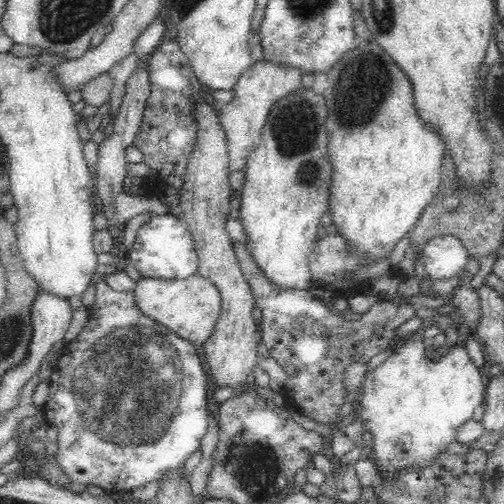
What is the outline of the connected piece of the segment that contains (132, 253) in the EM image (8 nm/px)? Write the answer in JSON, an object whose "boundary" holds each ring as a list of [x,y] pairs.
{"boundary":[[[151,215],[138,230],[134,246],[127,252],[127,260],[144,278],[188,280],[199,270],[193,235],[186,222],[174,215]]]}

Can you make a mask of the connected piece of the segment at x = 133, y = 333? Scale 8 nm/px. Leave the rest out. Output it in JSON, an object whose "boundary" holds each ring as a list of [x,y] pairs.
{"boundary":[[[98,276],[94,285],[96,287],[95,302],[90,309],[86,326],[82,328],[82,332],[79,332],[72,342],[66,344],[66,349],[59,358],[56,358],[49,378],[49,396],[47,402],[40,408],[40,412],[46,427],[58,429],[58,437],[54,444],[54,450],[56,450],[56,454],[54,454],[55,464],[59,466],[70,482],[82,484],[86,487],[96,486],[104,489],[106,493],[112,494],[127,491],[136,492],[137,489],[144,487],[149,482],[154,482],[154,480],[160,482],[170,472],[179,472],[186,460],[200,450],[202,438],[206,436],[209,426],[209,417],[206,411],[209,376],[200,350],[178,335],[174,335],[170,329],[166,329],[162,324],[142,315],[136,307],[132,290],[115,291],[104,283],[103,276]]]}

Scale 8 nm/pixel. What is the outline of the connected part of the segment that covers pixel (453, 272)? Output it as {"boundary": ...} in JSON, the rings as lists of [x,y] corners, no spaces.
{"boundary":[[[438,236],[431,238],[431,241],[423,248],[421,256],[420,274],[426,276],[432,285],[434,281],[442,279],[453,279],[457,277],[468,262],[468,253],[461,240],[454,236]]]}

